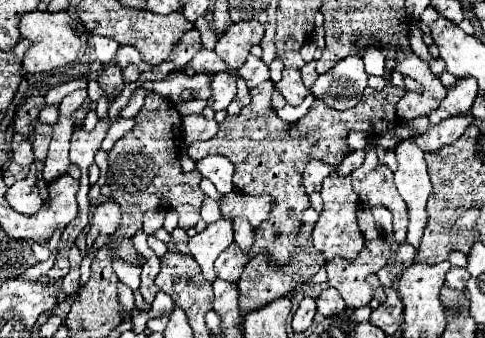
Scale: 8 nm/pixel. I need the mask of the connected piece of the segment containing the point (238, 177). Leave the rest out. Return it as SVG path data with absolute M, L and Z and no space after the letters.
M270 79L254 87L250 93L252 93L252 101L246 109L242 109L242 113L238 113L236 117L226 117L220 123L218 135L214 139L190 145L188 153L194 155L218 153L228 157L236 167L234 187L238 191L248 195L266 193L274 199L270 217L260 227L254 229L254 239L258 243L254 243L252 249L244 255L254 257L256 253L264 253L274 267L284 267L294 259L296 235L302 225L302 213L310 207L308 195L302 187L302 171L306 163L318 159L332 167L340 165L346 153L344 133L362 131L370 137L380 137L382 133L396 129L398 127L396 103L404 97L404 89L396 85L386 85L382 91L366 87L362 99L352 109L346 111L330 109L328 105L324 105L322 99L314 99L310 111L296 123L282 121L272 109Z

